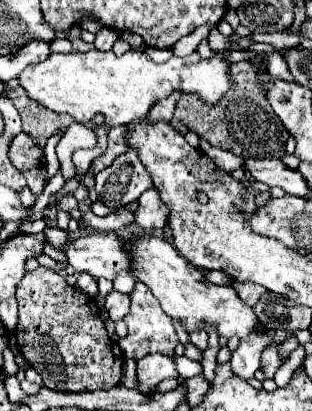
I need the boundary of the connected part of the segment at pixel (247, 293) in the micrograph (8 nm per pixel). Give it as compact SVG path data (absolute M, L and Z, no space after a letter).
M234 281L232 287L234 287L234 291L238 293L238 297L240 297L246 305L254 305L254 303L260 299L260 295L266 291L266 289L260 287L260 285L254 285L254 283L238 283L238 281Z

